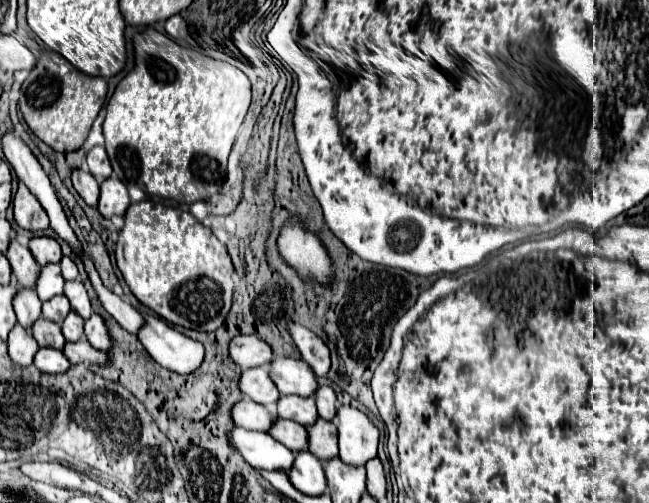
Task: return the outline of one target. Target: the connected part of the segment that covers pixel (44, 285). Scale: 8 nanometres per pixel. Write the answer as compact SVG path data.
M48 264L42 268L38 284L36 284L36 292L42 302L46 302L54 296L60 296L64 292L64 278L60 274L58 264Z

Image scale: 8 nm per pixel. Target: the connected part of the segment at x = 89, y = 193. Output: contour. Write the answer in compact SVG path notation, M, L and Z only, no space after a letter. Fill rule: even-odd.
M76 168L72 170L72 184L76 188L76 192L84 198L86 204L90 206L96 206L98 204L98 182L94 180L94 176L90 176L88 170L82 170L82 168Z

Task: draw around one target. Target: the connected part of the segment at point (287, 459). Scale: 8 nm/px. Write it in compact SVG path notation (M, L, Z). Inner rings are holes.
M232 428L228 432L228 440L230 446L240 452L252 468L282 470L290 468L294 462L294 454L266 432L248 432L244 428Z

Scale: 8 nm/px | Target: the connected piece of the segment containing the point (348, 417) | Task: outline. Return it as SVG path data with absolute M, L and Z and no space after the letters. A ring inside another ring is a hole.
M340 406L336 420L342 462L362 466L376 456L378 428L368 420L364 412L352 406Z

